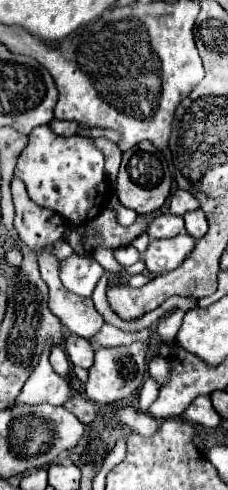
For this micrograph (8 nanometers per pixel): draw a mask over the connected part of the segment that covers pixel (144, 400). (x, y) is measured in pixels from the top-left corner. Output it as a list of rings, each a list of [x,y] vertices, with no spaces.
[[[151,377],[145,381],[139,394],[138,410],[147,412],[150,405],[157,399],[160,387]]]

